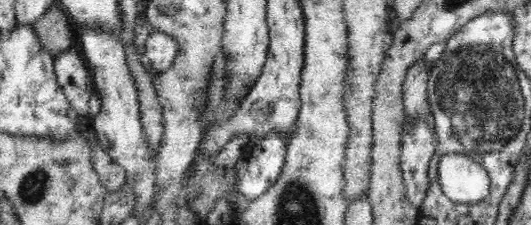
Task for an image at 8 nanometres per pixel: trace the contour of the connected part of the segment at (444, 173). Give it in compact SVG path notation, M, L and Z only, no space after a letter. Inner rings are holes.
M456 153L440 159L439 182L445 196L459 205L480 205L491 188L488 172L471 158Z

